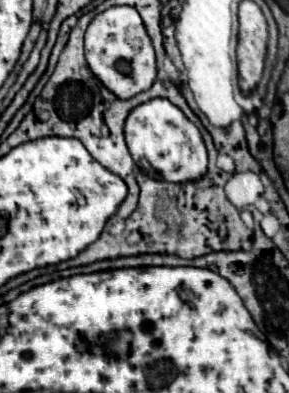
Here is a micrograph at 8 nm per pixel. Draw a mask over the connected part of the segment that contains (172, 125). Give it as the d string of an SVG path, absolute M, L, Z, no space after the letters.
M149 100L125 120L125 140L135 164L151 178L167 182L197 180L207 172L207 150L201 132L169 100Z

